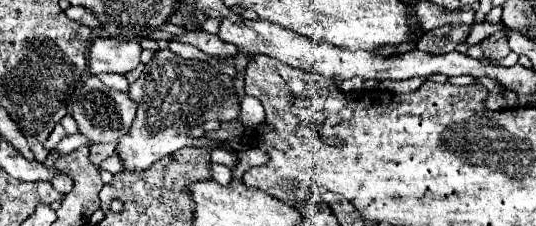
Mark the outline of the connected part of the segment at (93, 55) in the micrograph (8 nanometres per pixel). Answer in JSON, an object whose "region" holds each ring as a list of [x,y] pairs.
{"region":[[[97,36],[91,40],[91,48],[87,56],[89,70],[95,76],[105,72],[127,74],[137,68],[141,52],[143,48],[135,40],[117,40],[117,38]]]}

